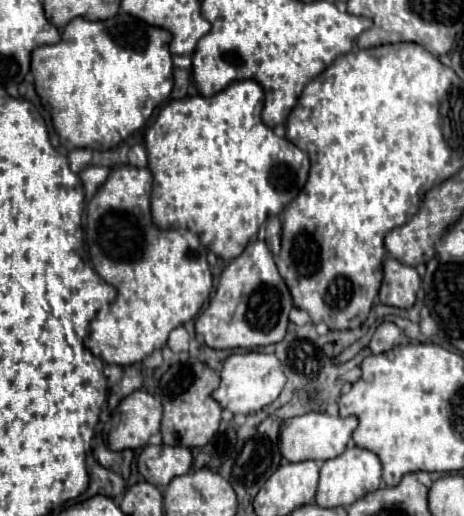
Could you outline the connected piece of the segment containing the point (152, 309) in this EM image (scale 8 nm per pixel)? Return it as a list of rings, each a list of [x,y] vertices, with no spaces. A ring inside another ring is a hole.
[[[117,166],[111,170],[105,184],[87,204],[87,246],[93,268],[105,282],[117,288],[117,298],[107,312],[97,312],[95,322],[89,322],[89,334],[85,346],[103,362],[129,366],[141,362],[153,350],[163,348],[173,328],[191,320],[209,298],[213,280],[207,264],[207,248],[199,242],[199,236],[191,230],[159,230],[151,222],[149,194],[153,176],[147,168]]]

